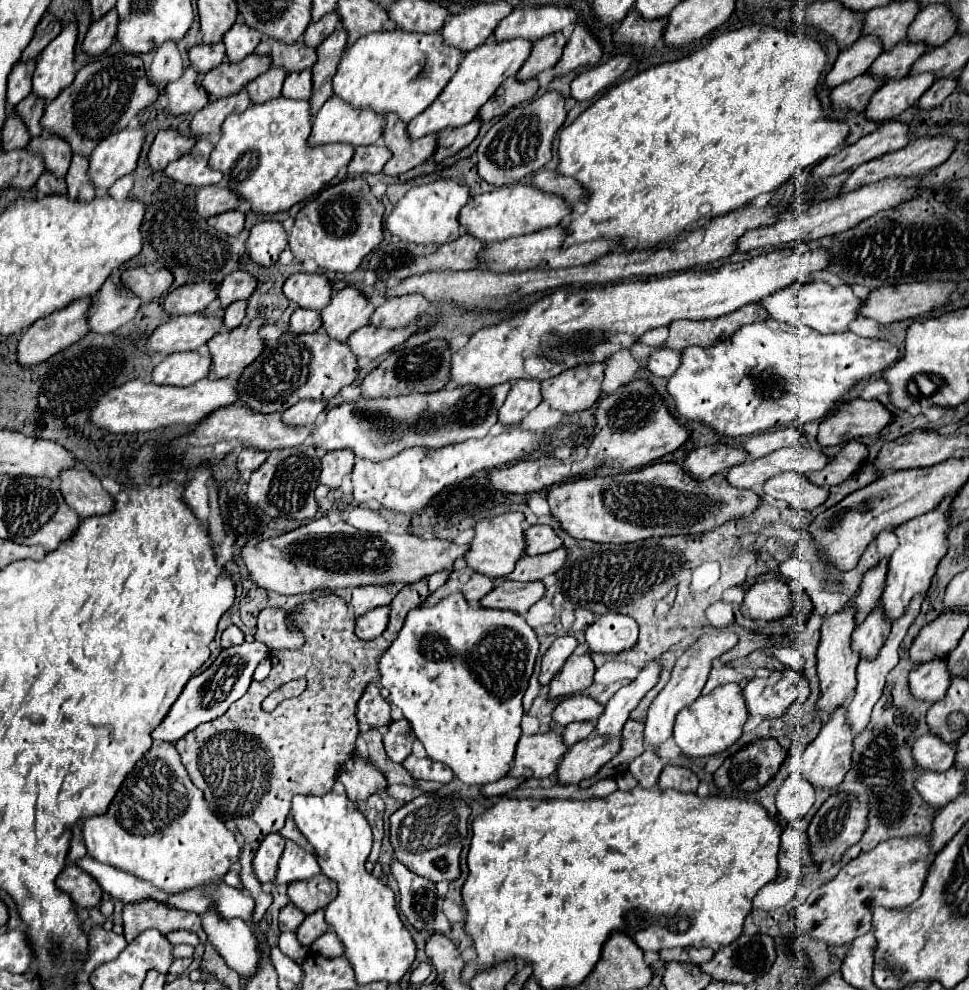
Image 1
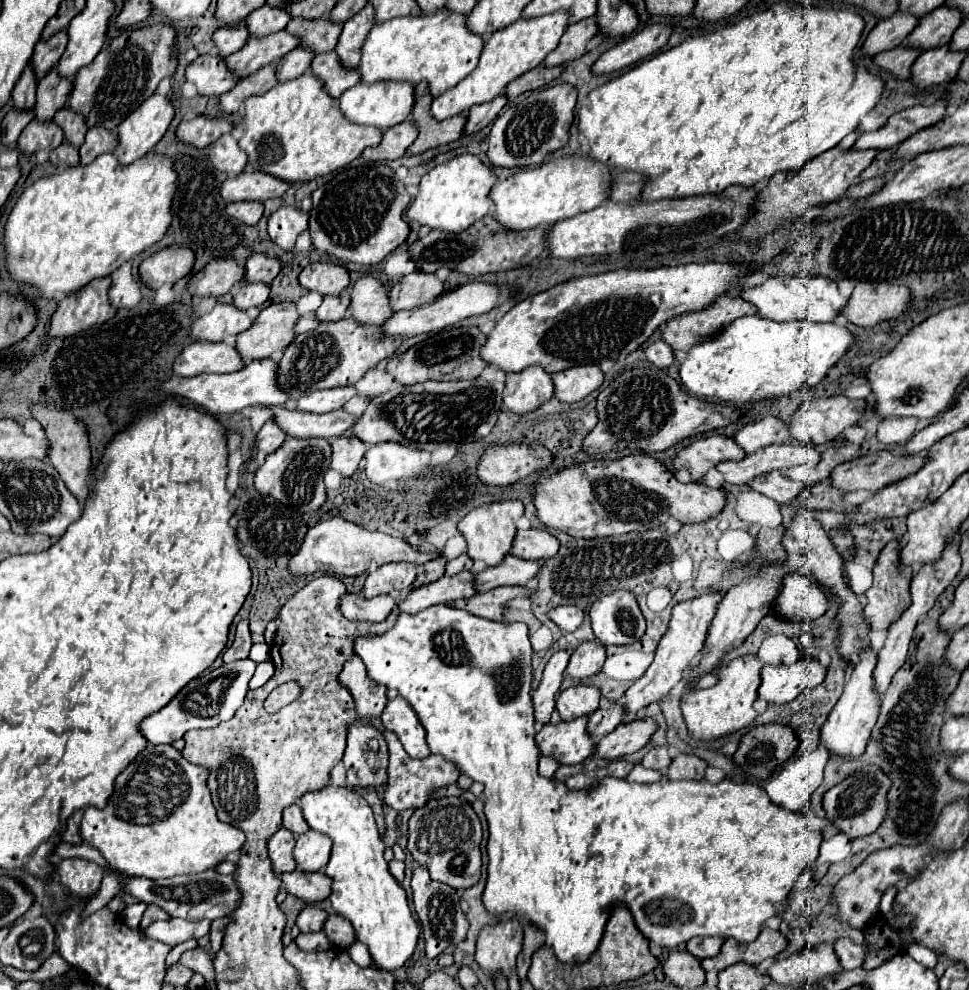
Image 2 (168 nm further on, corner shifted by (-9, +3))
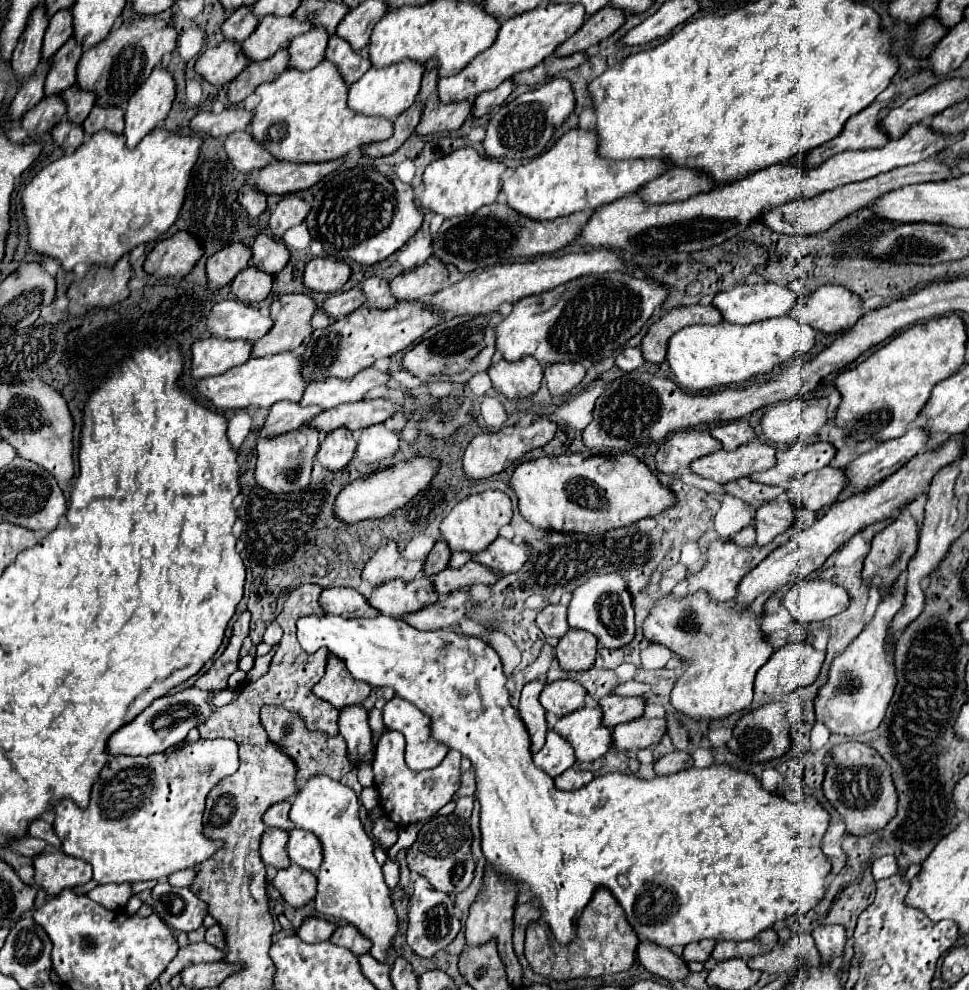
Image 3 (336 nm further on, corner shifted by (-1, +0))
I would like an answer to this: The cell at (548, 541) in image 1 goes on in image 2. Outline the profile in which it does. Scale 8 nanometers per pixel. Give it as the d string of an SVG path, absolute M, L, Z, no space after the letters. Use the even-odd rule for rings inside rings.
M522 529L516 533L514 549L510 551L516 557L524 559L550 559L558 553L560 543L554 535L544 529Z

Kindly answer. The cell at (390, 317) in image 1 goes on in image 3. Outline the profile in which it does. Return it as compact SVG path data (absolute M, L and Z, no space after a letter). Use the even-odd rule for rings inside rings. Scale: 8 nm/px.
M432 256L418 268L398 274L390 284L392 284L392 292L398 294L400 300L420 300L440 292L442 282L446 278L448 278L446 266Z

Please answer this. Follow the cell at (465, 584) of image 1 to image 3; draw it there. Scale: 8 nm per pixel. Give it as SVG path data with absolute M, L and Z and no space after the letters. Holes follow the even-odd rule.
M418 576L414 580L386 580L374 586L368 604L380 610L380 614L388 614L394 618L402 618L426 604L434 604L438 600L434 588L430 588L430 578Z

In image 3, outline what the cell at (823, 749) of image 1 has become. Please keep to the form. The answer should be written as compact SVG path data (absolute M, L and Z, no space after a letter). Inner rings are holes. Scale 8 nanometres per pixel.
M896 580L892 588L882 596L878 608L868 622L868 626L848 644L848 648L838 654L828 672L828 682L818 690L814 698L816 720L826 724L834 734L864 734L876 730L886 716L886 708L896 688L896 668L894 668L894 648L888 648L888 628L892 618L904 606L904 584Z

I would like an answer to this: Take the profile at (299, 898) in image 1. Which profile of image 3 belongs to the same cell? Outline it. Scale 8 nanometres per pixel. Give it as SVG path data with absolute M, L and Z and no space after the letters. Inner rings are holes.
M296 864L278 870L272 884L290 906L304 906L314 900L316 876L304 868L298 868Z

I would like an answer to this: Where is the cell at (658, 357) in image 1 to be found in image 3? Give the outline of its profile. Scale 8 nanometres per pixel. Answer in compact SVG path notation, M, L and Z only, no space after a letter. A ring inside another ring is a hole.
M624 348L618 356L616 356L616 366L624 372L632 372L636 368L640 368L644 364L640 348Z

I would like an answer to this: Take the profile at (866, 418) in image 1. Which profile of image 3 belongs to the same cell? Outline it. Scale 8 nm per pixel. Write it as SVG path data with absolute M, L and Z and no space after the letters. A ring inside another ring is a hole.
M800 398L770 406L760 420L762 436L776 444L794 444L816 436L822 424L826 424L826 406Z

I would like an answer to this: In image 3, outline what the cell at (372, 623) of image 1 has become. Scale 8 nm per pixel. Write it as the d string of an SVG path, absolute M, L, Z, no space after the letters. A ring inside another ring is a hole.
M324 588L318 602L326 614L366 616L366 618L374 618L380 614L374 612L370 604L366 604L366 598L358 590L352 588Z

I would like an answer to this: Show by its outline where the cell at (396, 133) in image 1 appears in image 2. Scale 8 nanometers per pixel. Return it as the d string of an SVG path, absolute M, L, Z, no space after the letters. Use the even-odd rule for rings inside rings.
M418 85L418 89L414 89L414 107L410 113L410 123L418 127L418 139L408 149L412 155L420 155L428 149L448 145L448 143L460 139L460 135L462 135L466 117L458 115L458 117L450 117L450 119L438 123L430 117L430 103L432 101L430 101L430 97L426 97L426 89L422 89L422 85Z

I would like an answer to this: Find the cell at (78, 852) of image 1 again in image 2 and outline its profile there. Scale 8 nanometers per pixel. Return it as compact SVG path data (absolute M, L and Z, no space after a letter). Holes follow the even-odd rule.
M70 817L66 823L66 831L64 831L64 841L68 843L82 843L82 835L80 835L80 825L76 823L76 817Z

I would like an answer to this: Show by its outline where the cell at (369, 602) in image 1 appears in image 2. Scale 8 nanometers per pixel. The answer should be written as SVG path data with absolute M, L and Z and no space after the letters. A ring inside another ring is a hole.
M390 563L374 569L368 573L362 597L370 599L376 595L402 595L410 589L412 581L416 579L416 565L402 565L402 563Z

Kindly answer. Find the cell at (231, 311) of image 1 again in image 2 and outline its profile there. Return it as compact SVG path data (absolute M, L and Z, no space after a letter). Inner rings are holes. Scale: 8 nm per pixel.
M242 283L240 291L234 295L236 309L248 309L248 307L260 307L270 295L270 285L258 285L258 283Z

